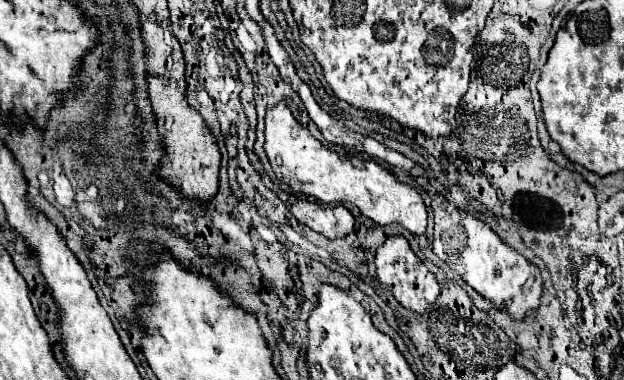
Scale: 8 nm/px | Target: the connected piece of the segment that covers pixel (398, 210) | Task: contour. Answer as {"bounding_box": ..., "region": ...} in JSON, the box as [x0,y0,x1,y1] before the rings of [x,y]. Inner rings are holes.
{"bounding_box":[266,102,426,234],"region":[[[286,102],[276,104],[266,112],[266,156],[278,180],[288,184],[292,190],[318,198],[324,204],[342,204],[350,202],[364,216],[372,222],[386,226],[386,224],[400,224],[412,234],[424,234],[426,230],[426,206],[420,194],[402,184],[390,174],[386,168],[376,164],[374,160],[338,154],[334,150],[324,148],[310,132],[304,128],[290,112]]]}

